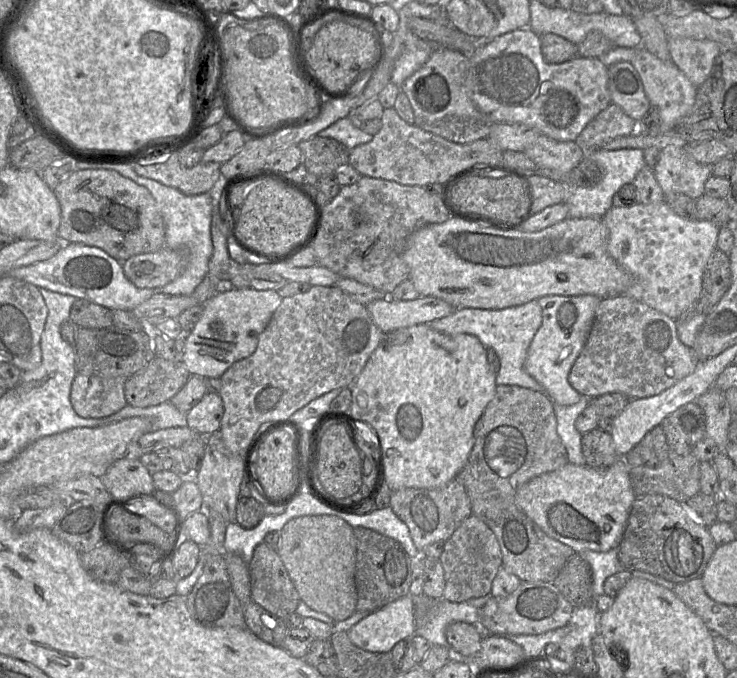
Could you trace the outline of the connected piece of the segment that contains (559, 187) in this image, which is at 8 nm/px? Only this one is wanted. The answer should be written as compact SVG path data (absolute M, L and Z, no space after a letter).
M529 176L529 183L532 193L530 216L567 198L567 188L560 182L542 176Z

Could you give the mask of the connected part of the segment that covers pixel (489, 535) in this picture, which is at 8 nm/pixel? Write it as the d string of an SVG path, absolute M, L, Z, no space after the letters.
M470 515L445 542L439 558L445 578L442 598L454 603L466 602L491 593L492 583L502 566L502 552L493 531L476 515Z

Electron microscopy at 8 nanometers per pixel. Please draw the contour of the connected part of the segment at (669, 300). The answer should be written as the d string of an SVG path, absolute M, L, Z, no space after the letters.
M661 201L612 207L603 217L609 232L608 252L636 280L625 294L677 320L698 303L707 261L717 249L720 226L677 215Z

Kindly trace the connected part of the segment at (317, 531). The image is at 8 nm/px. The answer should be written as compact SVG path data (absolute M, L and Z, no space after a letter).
M305 515L289 520L280 531L279 554L300 600L335 622L356 612L356 539L354 528L333 515Z

